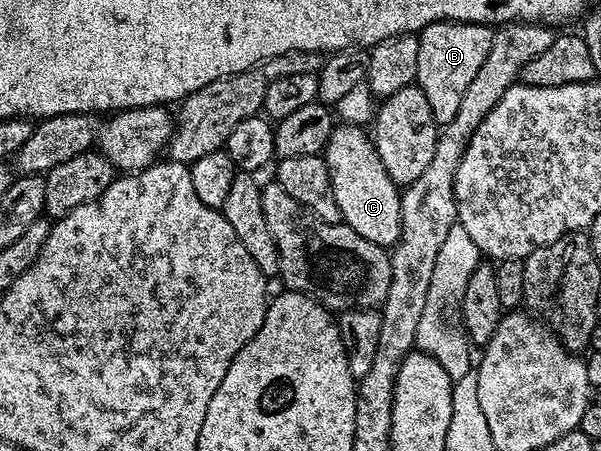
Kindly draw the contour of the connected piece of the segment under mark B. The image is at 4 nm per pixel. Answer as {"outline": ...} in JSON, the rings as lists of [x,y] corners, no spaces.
{"outline":[[[431,23],[418,32],[418,73],[415,86],[426,93],[430,101],[430,113],[434,113],[437,124],[454,121],[470,81],[482,69],[486,53],[490,53],[493,28],[487,23]]]}

